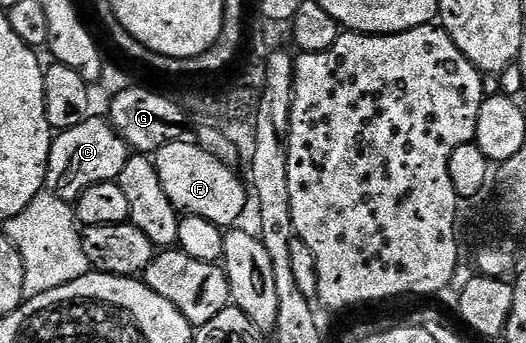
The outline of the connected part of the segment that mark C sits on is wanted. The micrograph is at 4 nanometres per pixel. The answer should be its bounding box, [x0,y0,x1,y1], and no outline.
[46,115,130,202]

